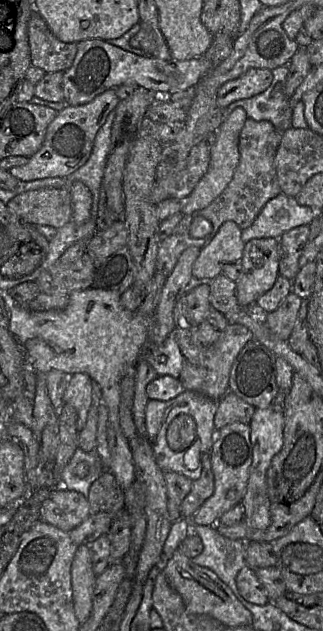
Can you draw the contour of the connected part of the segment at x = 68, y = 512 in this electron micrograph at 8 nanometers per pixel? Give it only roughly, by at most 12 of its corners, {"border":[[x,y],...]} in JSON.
{"border":[[52,488],[41,519],[71,532],[90,515],[87,498]]}

